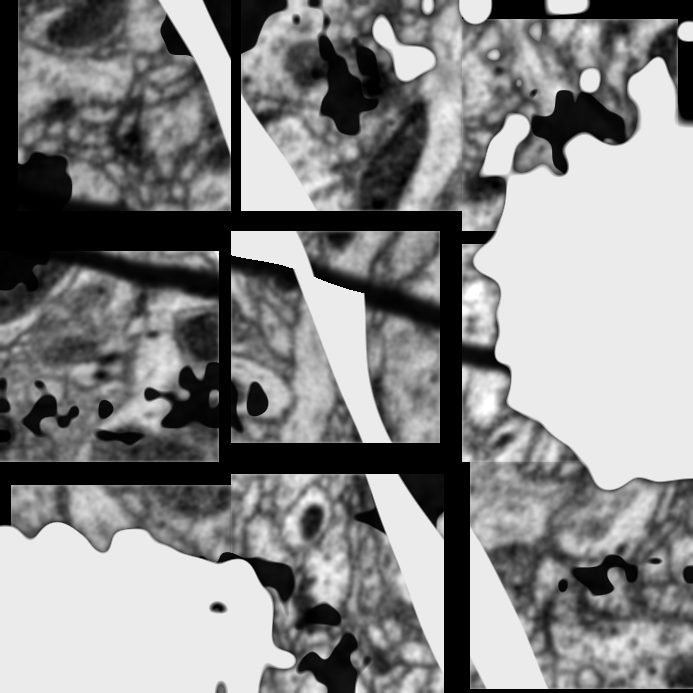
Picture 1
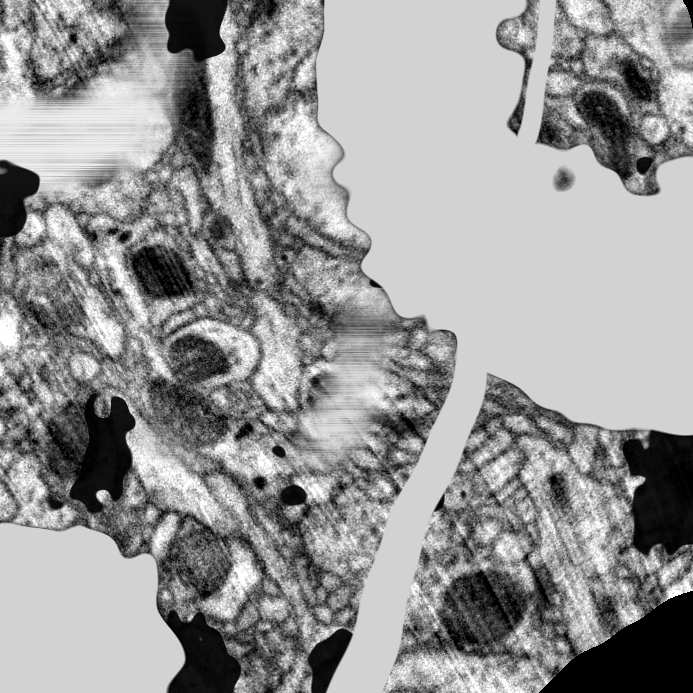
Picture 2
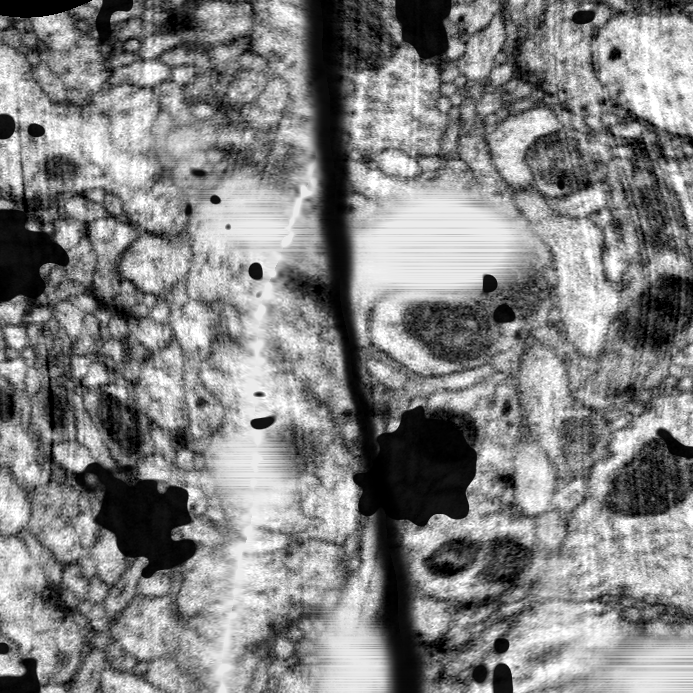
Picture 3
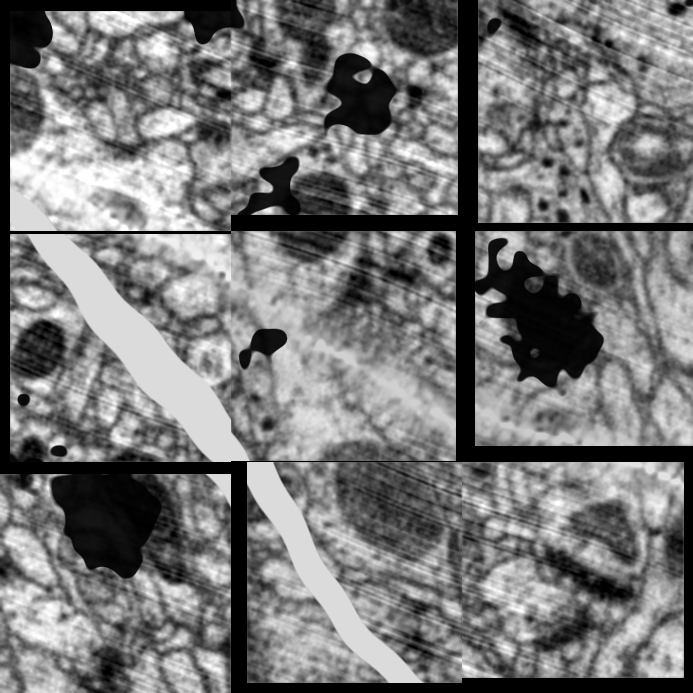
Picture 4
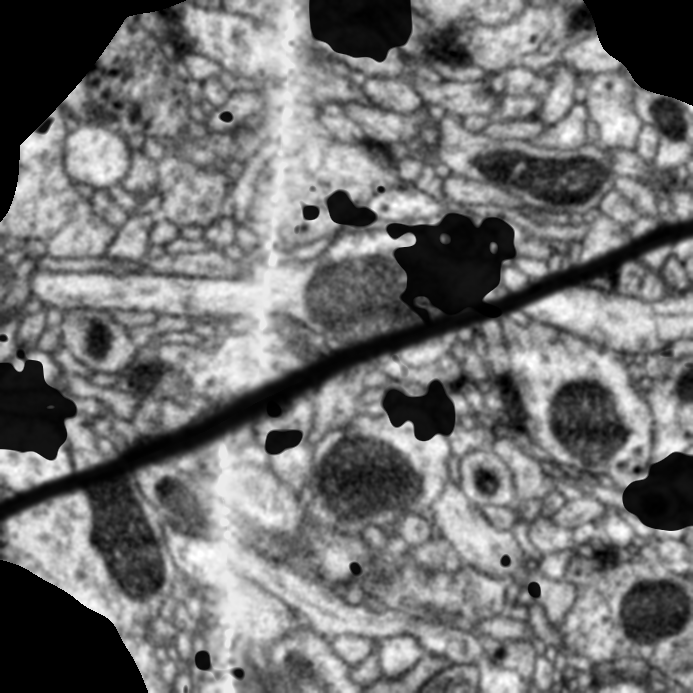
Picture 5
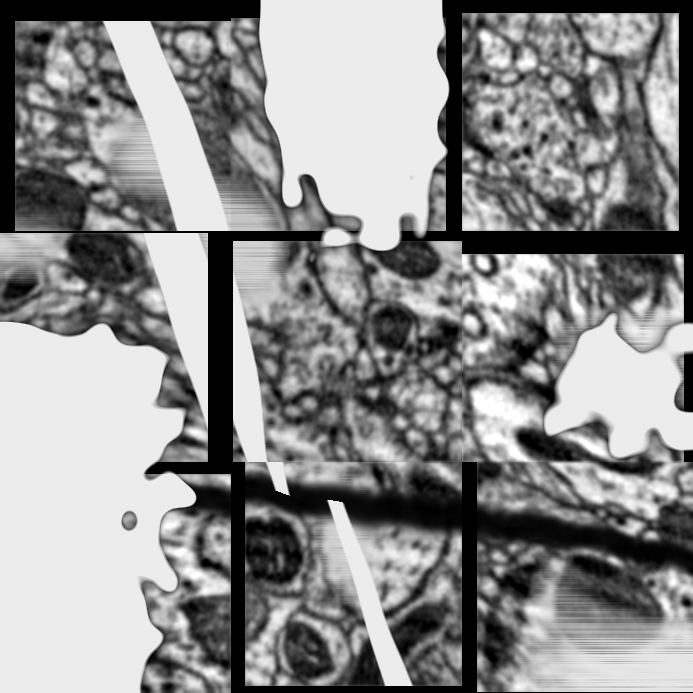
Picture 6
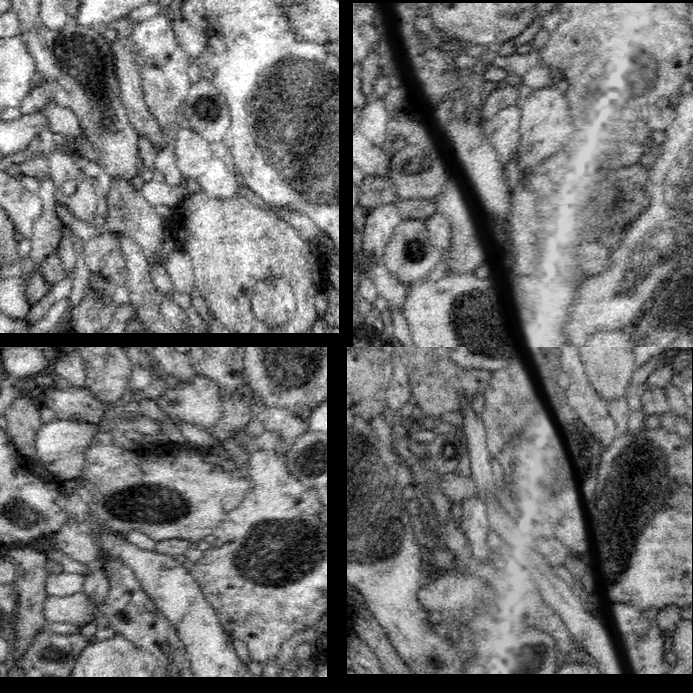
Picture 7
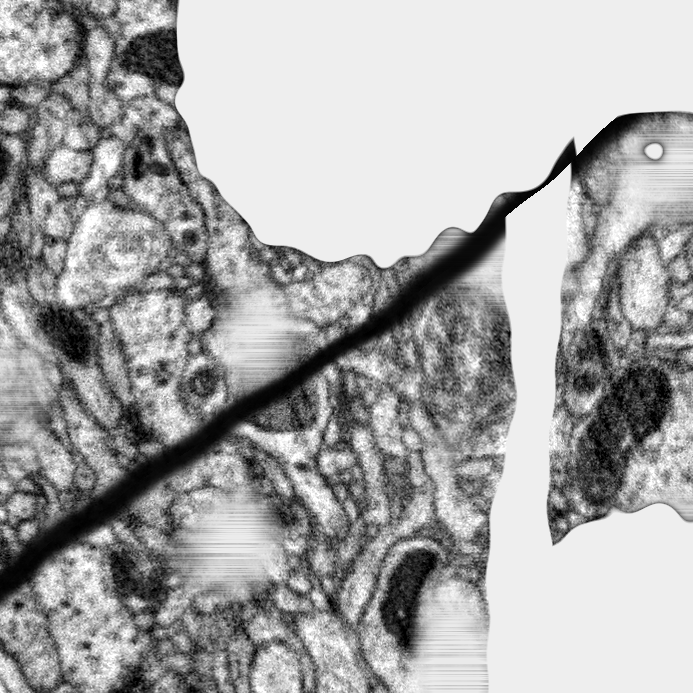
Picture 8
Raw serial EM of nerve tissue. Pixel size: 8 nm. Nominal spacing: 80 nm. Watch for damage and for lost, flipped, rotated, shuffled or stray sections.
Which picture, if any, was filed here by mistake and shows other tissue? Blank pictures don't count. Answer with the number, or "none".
6

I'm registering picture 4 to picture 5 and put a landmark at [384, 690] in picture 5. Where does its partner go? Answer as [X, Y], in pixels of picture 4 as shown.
[670, 204]

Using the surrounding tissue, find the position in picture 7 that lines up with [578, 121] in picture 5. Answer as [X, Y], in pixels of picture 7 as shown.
[34, 93]

